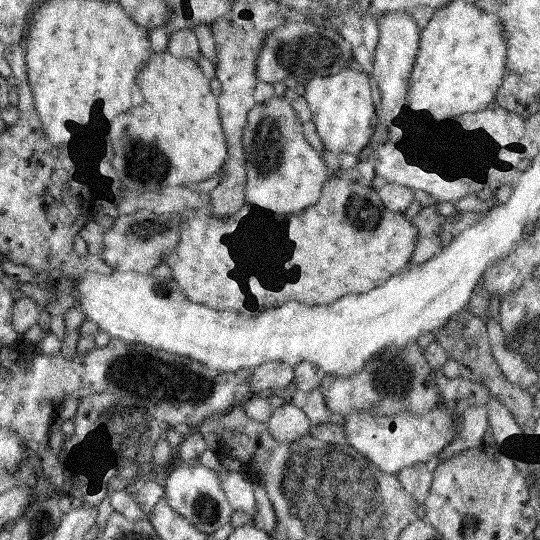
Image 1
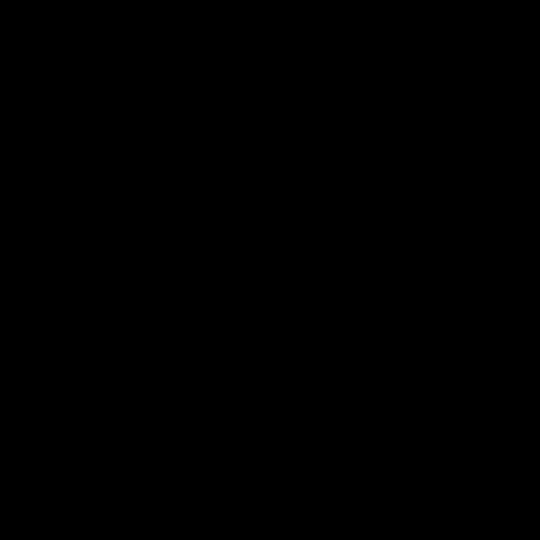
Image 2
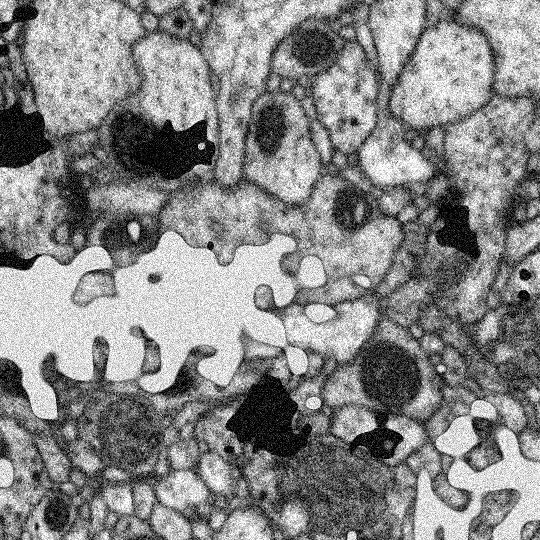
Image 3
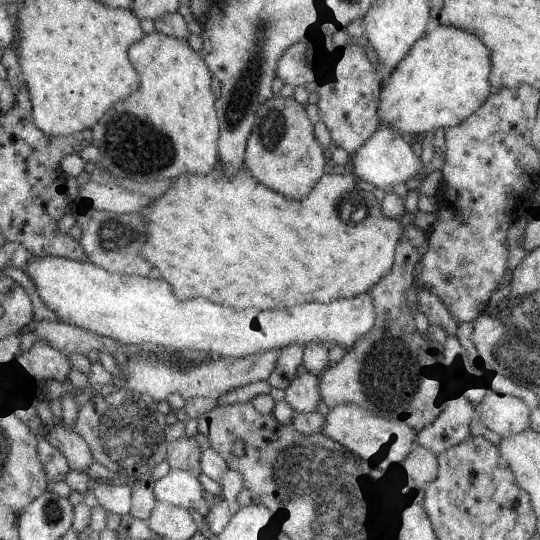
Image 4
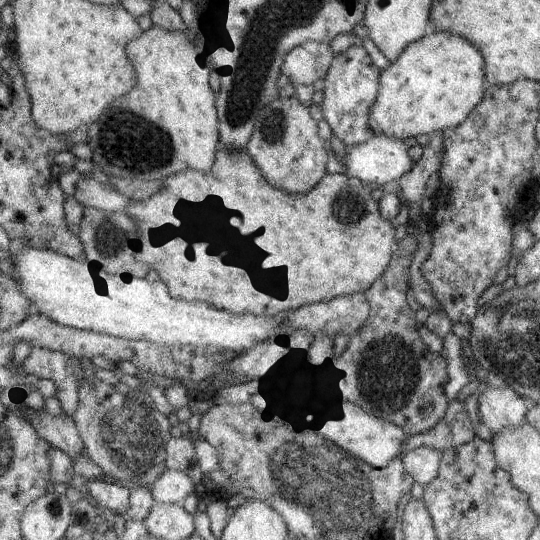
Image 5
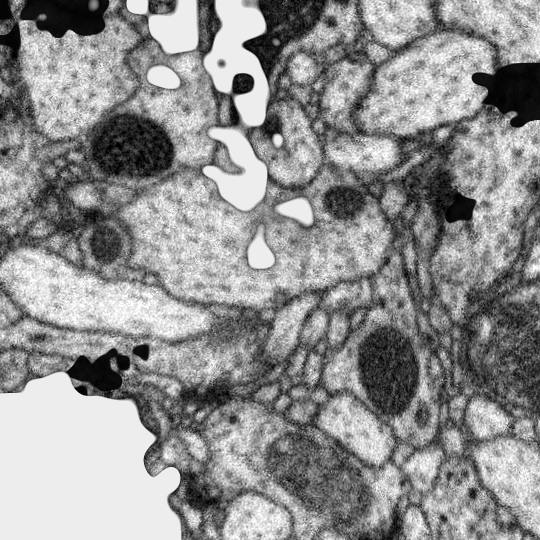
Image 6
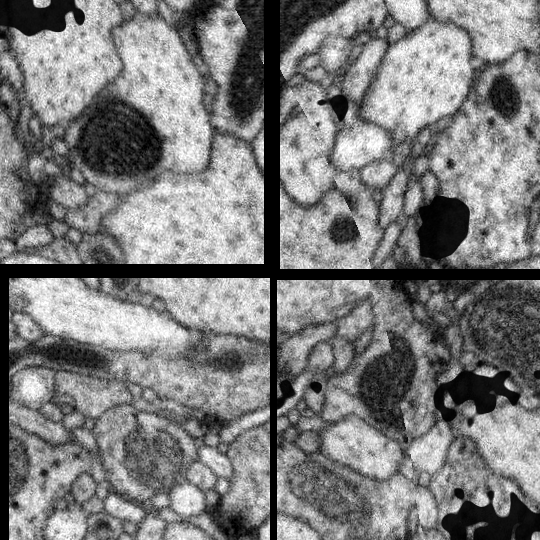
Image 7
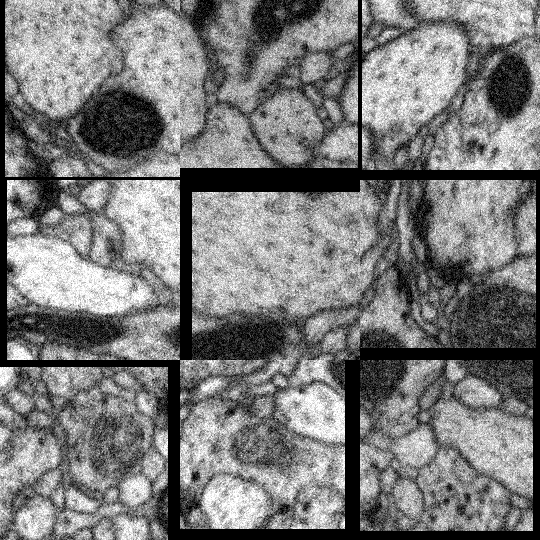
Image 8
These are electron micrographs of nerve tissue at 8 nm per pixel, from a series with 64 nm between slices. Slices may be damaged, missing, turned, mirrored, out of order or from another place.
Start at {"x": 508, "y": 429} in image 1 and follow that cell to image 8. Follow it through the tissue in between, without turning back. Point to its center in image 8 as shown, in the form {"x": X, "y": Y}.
{"x": 470, "y": 391}

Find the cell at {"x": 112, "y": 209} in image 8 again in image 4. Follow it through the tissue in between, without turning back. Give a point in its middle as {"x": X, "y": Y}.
{"x": 217, "y": 236}

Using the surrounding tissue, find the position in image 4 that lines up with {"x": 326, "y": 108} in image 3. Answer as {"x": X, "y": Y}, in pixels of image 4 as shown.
{"x": 326, "y": 111}

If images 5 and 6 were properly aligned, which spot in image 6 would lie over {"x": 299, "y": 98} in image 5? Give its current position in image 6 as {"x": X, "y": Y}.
{"x": 294, "y": 100}

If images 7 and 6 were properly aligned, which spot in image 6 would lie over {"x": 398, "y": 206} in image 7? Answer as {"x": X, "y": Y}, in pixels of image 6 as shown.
{"x": 399, "y": 206}

